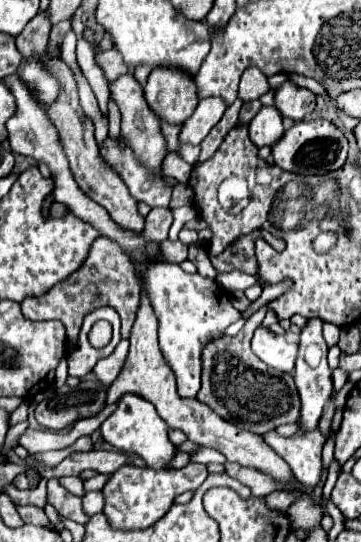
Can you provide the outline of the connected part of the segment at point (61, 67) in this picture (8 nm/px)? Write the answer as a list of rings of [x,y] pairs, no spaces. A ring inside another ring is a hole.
[[[52,61],[56,69],[56,77],[60,77],[60,93],[56,97],[56,101],[52,101],[51,105],[44,105],[40,103],[37,97],[37,92],[32,92],[36,103],[48,113],[48,119],[56,125],[58,129],[58,135],[60,135],[60,143],[62,143],[62,149],[70,161],[70,169],[74,173],[74,179],[76,183],[80,185],[80,189],[84,189],[84,193],[88,197],[92,197],[96,203],[100,203],[108,213],[110,217],[126,227],[126,229],[134,229],[134,231],[142,231],[144,227],[144,217],[138,213],[138,205],[136,205],[136,199],[128,193],[128,187],[124,185],[124,181],[118,177],[118,173],[114,173],[112,169],[108,169],[108,165],[102,161],[100,153],[98,153],[98,145],[94,141],[94,125],[88,117],[84,117],[82,109],[80,109],[80,103],[78,103],[78,85],[72,77],[72,71],[68,69],[68,65],[64,61]]]

